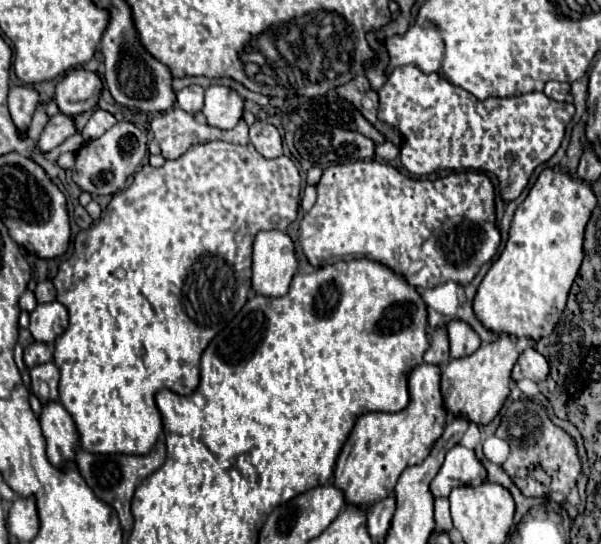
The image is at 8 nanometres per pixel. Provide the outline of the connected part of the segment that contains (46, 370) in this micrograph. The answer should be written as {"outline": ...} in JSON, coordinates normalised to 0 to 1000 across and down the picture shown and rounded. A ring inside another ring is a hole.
{"outline":[[[88,665],[78,669],[62,669],[52,676],[52,695],[55,699],[72,699],[82,706],[82,735],[95,735],[98,732],[98,680]]]}

